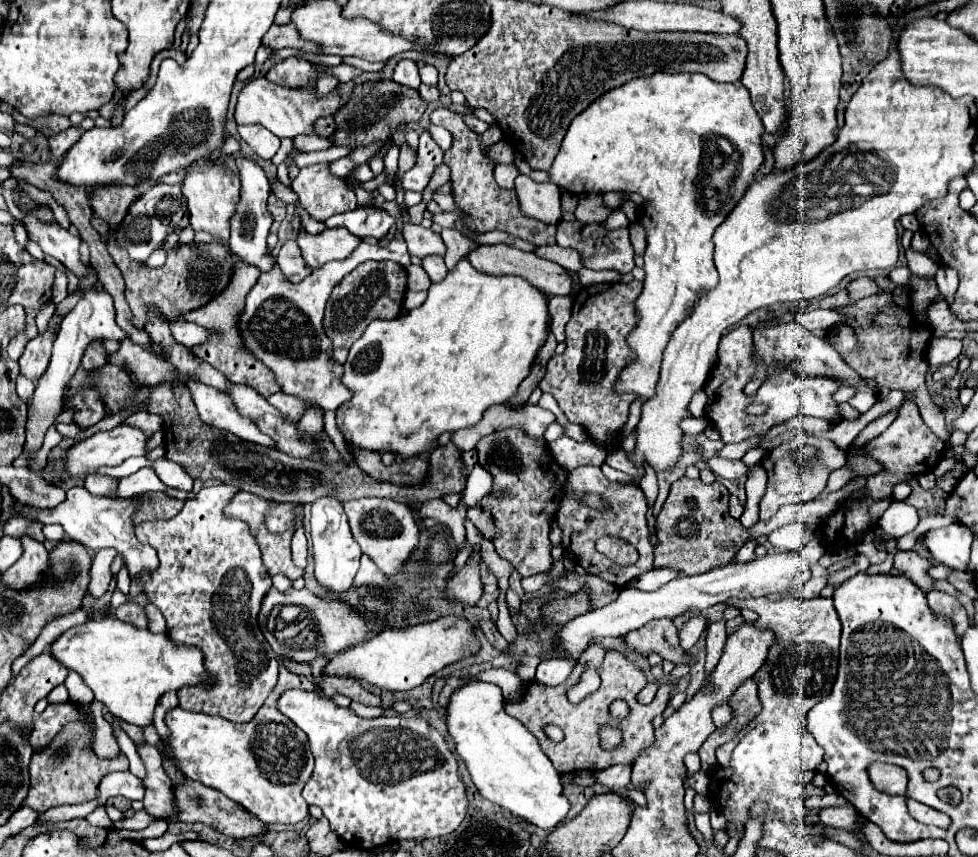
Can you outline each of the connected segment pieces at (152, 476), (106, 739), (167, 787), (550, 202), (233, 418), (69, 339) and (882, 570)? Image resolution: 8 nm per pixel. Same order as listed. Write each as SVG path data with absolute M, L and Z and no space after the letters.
M146 466L146 468L140 468L138 472L122 478L118 482L118 490L116 490L116 496L118 498L128 498L128 496L136 496L136 494L142 494L142 492L166 492L168 496L177 498L179 500L186 501L188 493L170 488L160 482L160 478L156 476L154 468Z
M93 700L90 704L91 710L95 718L95 738L93 743L93 750L95 754L101 759L116 758L120 752L118 743L113 737L110 724L105 720L103 709L105 705L97 700Z
M138 744L136 746L140 760L146 768L146 776L142 778L144 784L144 808L148 810L148 814L152 816L168 816L170 812L174 812L174 804L172 804L172 780L168 778L168 774L162 768L162 756L160 752L150 746L150 744Z
M520 174L516 178L516 194L520 196L520 208L526 216L554 226L562 222L560 188L556 184L538 184L530 176Z
M196 380L188 382L186 388L192 394L192 400L196 404L196 410L200 414L202 422L206 422L208 426L228 430L236 436L242 436L242 440L250 440L250 442L256 442L262 446L274 446L274 442L268 436L264 436L252 420L242 418L234 410L234 404L230 404L228 394L224 394L216 388L210 388L202 382L198 384Z
M84 292L82 298L78 300L78 304L72 308L70 314L66 314L66 318L60 324L58 336L54 340L54 348L52 348L52 358L48 364L48 370L42 374L42 378L38 380L36 392L32 396L32 400L28 402L28 422L26 422L26 442L24 442L24 454L30 452L38 452L42 448L44 442L44 434L46 430L56 422L56 418L62 414L62 404L64 404L64 392L72 380L72 376L76 374L82 354L86 350L86 346L98 338L112 338L112 340L124 340L126 332L118 328L116 320L114 320L114 304L112 304L112 296L108 292Z
M888 553L884 563L879 565L870 565L868 567L868 570L866 570L865 572L867 574L887 574L890 572L890 570L893 567L893 558L894 558L894 553L892 554Z

